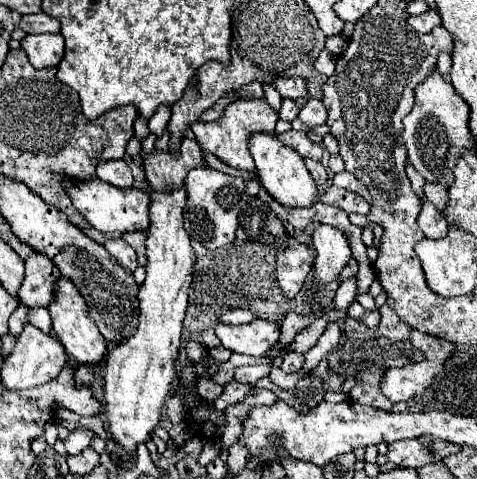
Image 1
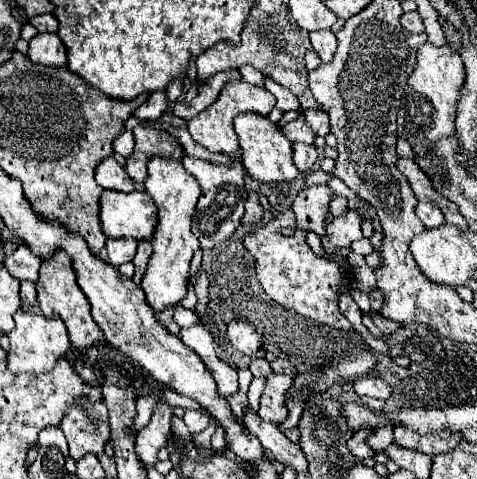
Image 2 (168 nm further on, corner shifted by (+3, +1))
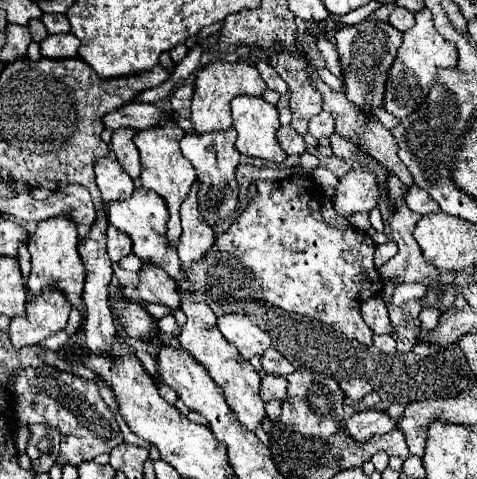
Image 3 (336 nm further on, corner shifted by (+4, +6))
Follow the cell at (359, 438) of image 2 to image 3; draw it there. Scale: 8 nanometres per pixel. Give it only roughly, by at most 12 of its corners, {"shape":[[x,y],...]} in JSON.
{"shape":[[368,409],[345,421],[357,444],[396,428],[385,411]]}

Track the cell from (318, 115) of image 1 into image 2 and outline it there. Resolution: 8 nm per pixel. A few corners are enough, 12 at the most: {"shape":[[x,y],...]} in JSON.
{"shape":[[303,109],[315,135],[329,133],[329,117],[321,109]]}

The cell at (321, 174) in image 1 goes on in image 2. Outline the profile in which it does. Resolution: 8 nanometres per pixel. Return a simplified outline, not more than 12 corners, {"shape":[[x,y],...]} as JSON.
{"shape":[[295,143],[293,159],[301,173],[309,173],[317,161],[313,145]]}

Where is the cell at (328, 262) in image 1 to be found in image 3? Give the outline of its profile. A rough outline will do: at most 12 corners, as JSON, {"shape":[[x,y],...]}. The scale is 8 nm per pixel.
{"shape":[[352,168],[334,196],[338,214],[378,208],[380,188],[368,168]]}

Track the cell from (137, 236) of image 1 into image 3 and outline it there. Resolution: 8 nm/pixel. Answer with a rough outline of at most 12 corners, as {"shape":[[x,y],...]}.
{"shape":[[158,266],[140,270],[140,298],[172,312],[182,306],[176,284]]}

